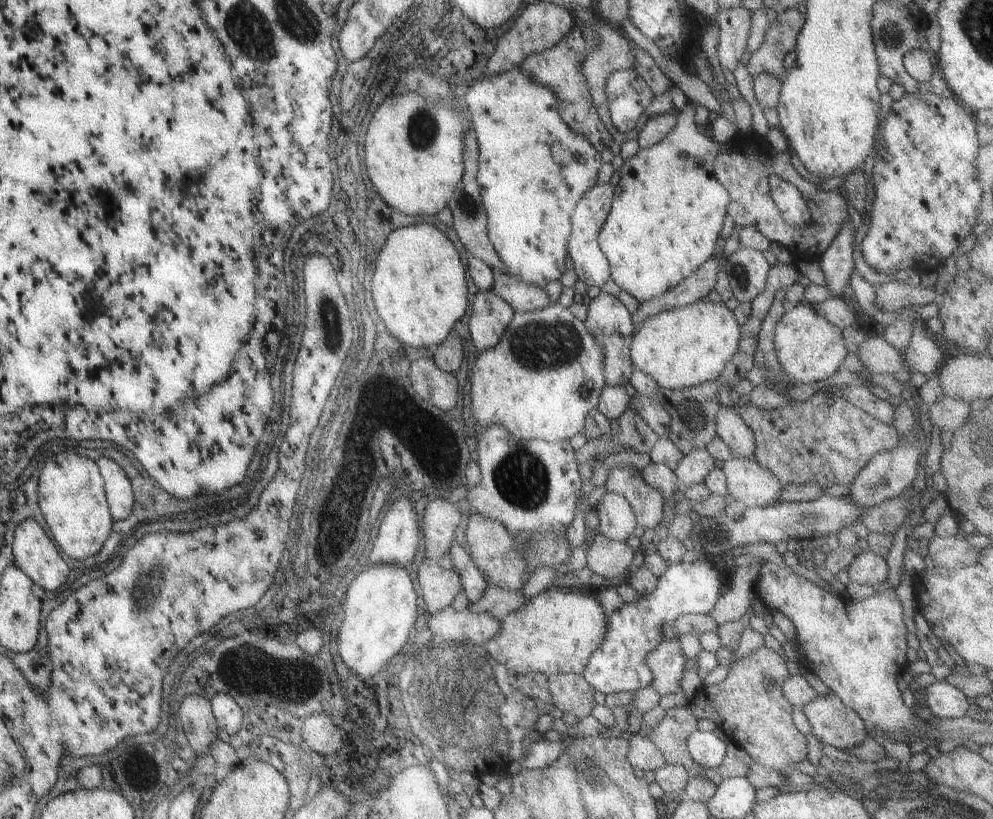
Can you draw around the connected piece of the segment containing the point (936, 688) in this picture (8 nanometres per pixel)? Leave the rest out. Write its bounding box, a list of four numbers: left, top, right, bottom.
[924,679,969,719]

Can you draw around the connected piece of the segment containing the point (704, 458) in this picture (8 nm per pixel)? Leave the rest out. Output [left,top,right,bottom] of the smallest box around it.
[673,447,715,489]

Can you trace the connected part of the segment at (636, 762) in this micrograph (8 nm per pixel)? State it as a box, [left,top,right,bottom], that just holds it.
[625,734,666,776]

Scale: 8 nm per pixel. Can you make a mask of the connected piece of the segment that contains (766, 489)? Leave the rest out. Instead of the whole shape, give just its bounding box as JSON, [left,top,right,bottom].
[722,458,782,508]

